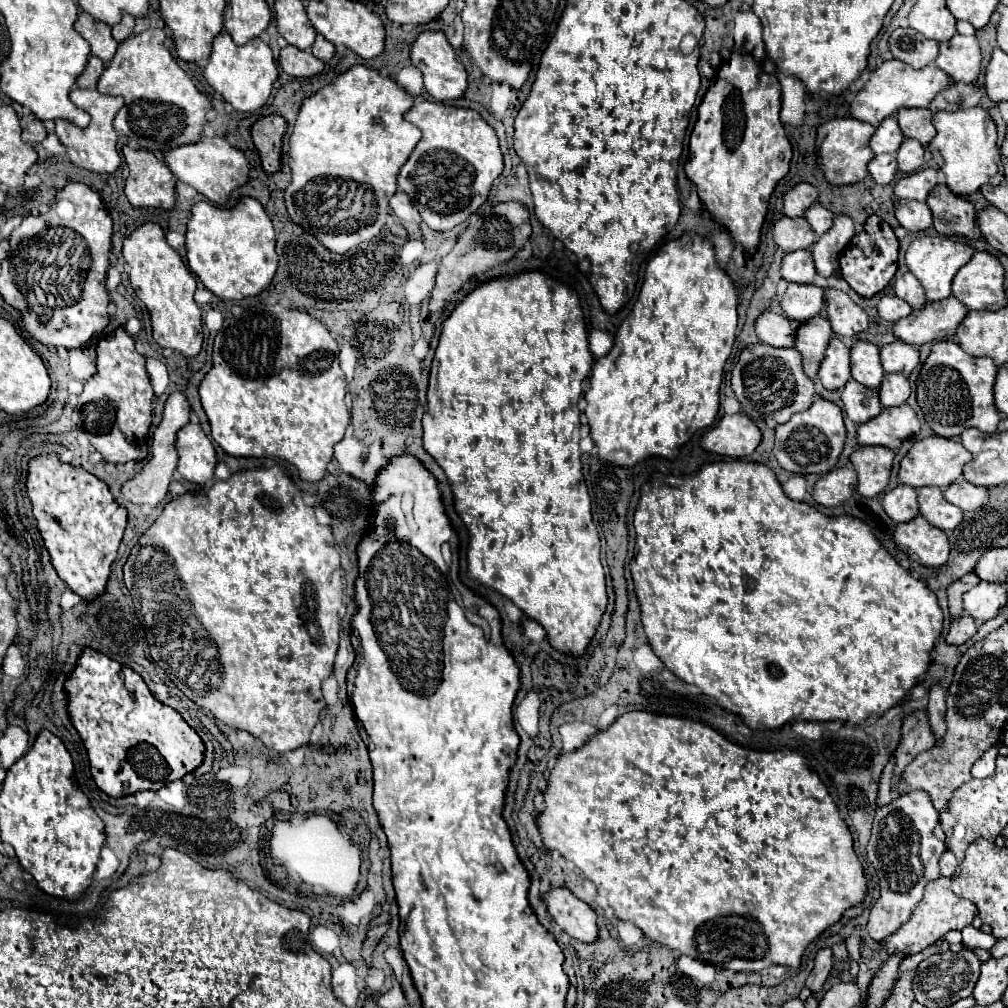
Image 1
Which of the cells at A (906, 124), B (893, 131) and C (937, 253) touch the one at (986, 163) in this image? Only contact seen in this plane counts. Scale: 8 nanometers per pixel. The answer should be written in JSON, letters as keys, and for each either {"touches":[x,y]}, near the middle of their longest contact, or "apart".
{"A":{"touches":[935,128]},"B":"apart","C":"apart"}

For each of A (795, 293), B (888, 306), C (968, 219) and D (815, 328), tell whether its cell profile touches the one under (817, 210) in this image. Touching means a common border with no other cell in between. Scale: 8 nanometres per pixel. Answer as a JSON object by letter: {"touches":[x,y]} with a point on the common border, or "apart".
{"A":"apart","B":"apart","C":"apart","D":"apart"}

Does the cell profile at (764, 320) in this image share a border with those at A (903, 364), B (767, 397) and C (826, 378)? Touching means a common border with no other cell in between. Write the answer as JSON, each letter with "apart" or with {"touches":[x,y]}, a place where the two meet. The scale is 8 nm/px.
{"A":"apart","B":{"touches":[775,346]},"C":"apart"}

